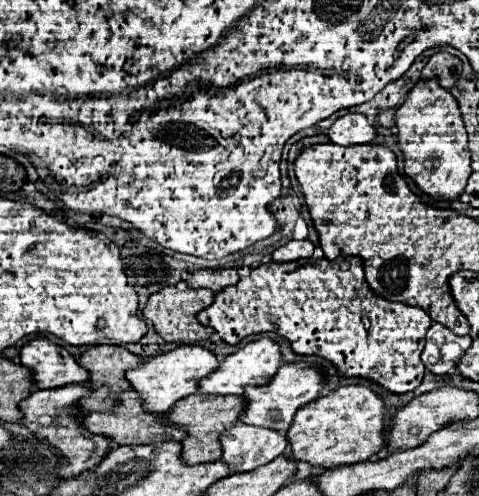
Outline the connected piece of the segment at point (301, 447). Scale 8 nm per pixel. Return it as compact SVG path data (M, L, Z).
M342 386L298 410L286 434L296 460L322 468L338 468L346 464L366 462L384 446L384 402L366 386Z

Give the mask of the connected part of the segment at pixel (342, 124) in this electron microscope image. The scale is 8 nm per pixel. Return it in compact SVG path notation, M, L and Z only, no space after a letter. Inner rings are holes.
M346 114L330 126L328 138L332 144L338 146L370 144L376 138L376 128L370 126L366 116L362 114Z

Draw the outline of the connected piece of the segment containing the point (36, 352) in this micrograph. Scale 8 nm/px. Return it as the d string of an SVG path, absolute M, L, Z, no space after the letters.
M34 338L20 350L20 364L30 368L34 384L40 390L60 388L66 384L82 384L88 372L68 354L66 348L52 344L48 338Z

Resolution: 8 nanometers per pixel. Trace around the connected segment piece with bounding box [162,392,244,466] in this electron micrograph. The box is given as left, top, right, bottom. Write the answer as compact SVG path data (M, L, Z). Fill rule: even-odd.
M192 394L182 398L182 402L174 404L174 410L168 410L162 416L164 424L176 424L186 432L186 438L182 440L182 460L184 464L200 464L200 462L216 462L222 456L222 448L218 442L218 436L228 430L234 422L238 422L238 416L244 410L244 400L230 398L230 396L212 396L212 394Z

